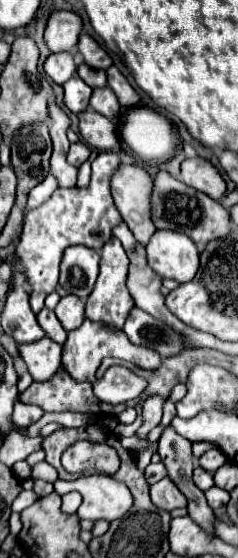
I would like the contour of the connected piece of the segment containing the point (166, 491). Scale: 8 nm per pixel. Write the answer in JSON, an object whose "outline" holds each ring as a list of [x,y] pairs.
{"outline":[[[167,476],[151,486],[151,500],[159,510],[167,510],[167,512],[187,506],[187,498]]]}

